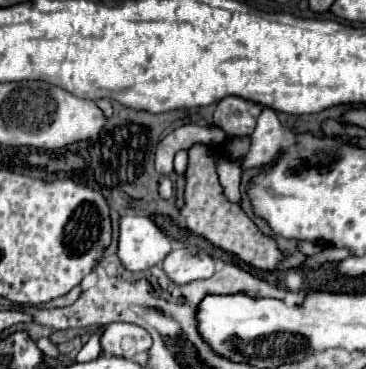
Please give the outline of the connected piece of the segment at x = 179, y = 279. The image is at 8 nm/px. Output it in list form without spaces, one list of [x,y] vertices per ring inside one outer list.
[[[176,246],[164,258],[164,272],[176,284],[210,278],[214,274],[214,258],[204,252],[190,252],[186,246]]]

